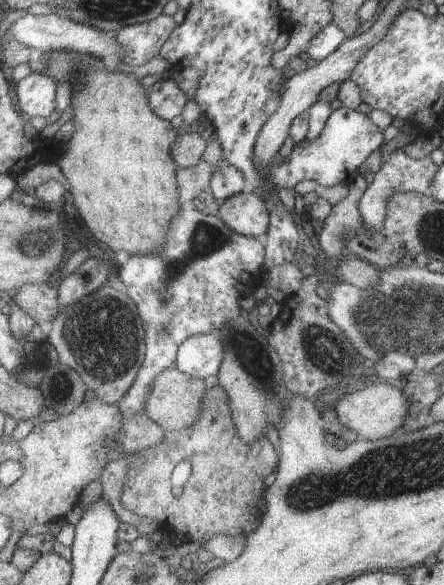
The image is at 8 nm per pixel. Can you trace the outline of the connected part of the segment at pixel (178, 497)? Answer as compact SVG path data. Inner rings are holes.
M217 384L207 390L203 414L195 426L165 432L159 446L127 454L127 476L121 502L127 510L159 522L163 532L183 534L187 540L201 540L197 544L215 536L247 538L263 524L265 514L257 508L257 500L267 492L267 476L281 464L281 454L275 450L273 442L265 434L257 438L255 444L247 444L239 436L229 394ZM185 464L191 466L191 476L183 492L175 494L175 472L183 466L185 476ZM177 522L185 526L177 528Z

